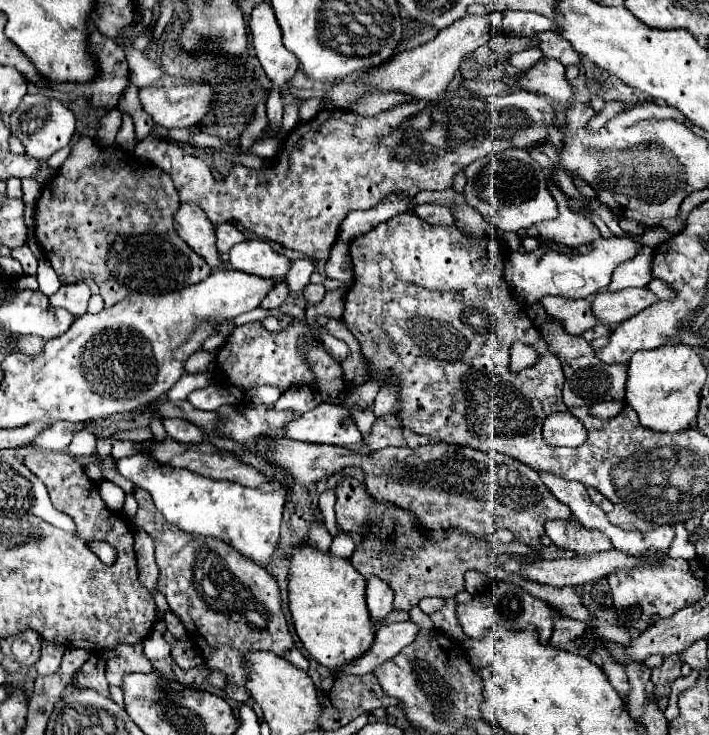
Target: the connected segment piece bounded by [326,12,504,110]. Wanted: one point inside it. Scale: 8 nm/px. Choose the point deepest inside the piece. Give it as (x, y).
(424, 72)

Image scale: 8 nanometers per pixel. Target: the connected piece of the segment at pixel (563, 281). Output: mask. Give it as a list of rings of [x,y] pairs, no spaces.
[[[600,238],[582,250],[570,248],[546,248],[536,262],[536,250],[530,254],[510,254],[504,268],[504,280],[512,294],[526,304],[540,302],[544,296],[568,296],[590,298],[596,290],[604,290],[610,284],[610,276],[618,264],[632,260],[642,250],[642,244],[634,238]]]

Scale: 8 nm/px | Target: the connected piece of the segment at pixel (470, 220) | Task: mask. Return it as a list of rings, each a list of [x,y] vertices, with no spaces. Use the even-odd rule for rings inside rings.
[[[446,188],[444,192],[420,192],[414,196],[414,200],[416,204],[440,204],[450,208],[454,222],[468,236],[493,236],[495,233],[492,224],[484,222],[484,218],[480,218],[480,214],[476,214],[476,210],[466,204],[464,194],[454,192],[452,188]]]

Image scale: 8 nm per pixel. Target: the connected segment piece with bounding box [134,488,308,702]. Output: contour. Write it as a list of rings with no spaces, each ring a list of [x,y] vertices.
[[[136,488],[134,496],[138,502],[134,522],[148,532],[156,544],[156,564],[160,566],[156,590],[166,596],[170,610],[182,620],[188,638],[200,646],[206,666],[226,674],[226,696],[230,700],[248,700],[248,692],[244,690],[246,670],[242,666],[242,656],[248,650],[272,650],[294,666],[308,668],[308,658],[300,654],[288,632],[280,608],[278,584],[262,566],[250,562],[224,540],[188,534],[172,526],[154,508],[146,490]]]

